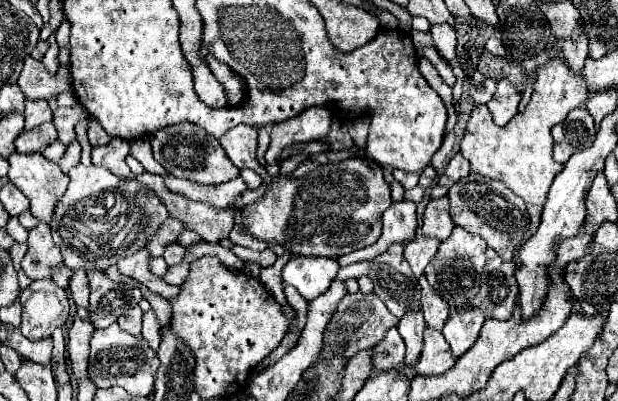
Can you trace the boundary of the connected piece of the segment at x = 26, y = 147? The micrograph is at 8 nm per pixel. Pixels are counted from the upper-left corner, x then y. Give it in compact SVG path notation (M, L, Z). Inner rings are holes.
M43 123L31 131L23 131L17 141L17 153L41 153L45 145L57 139L57 129L53 129L53 123Z

